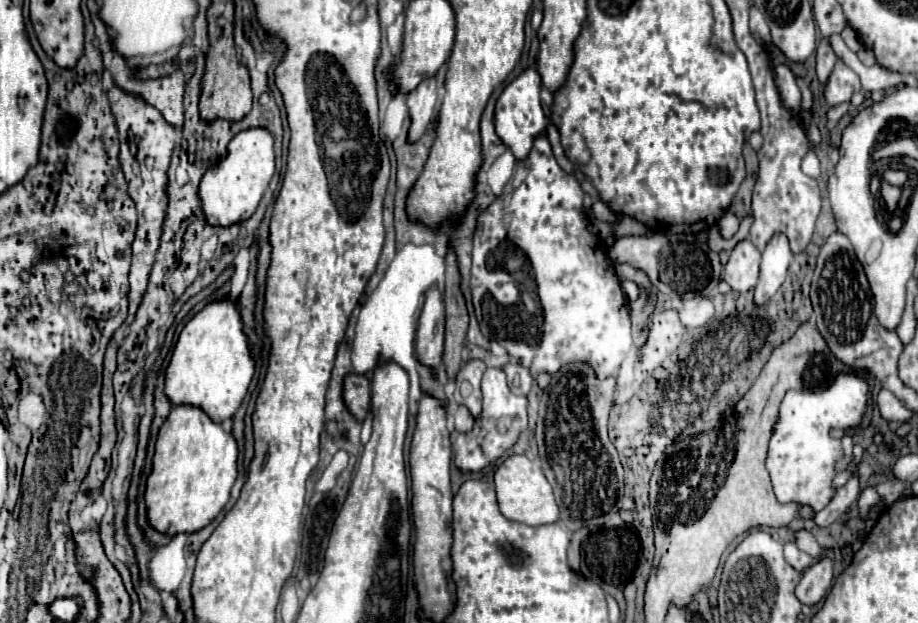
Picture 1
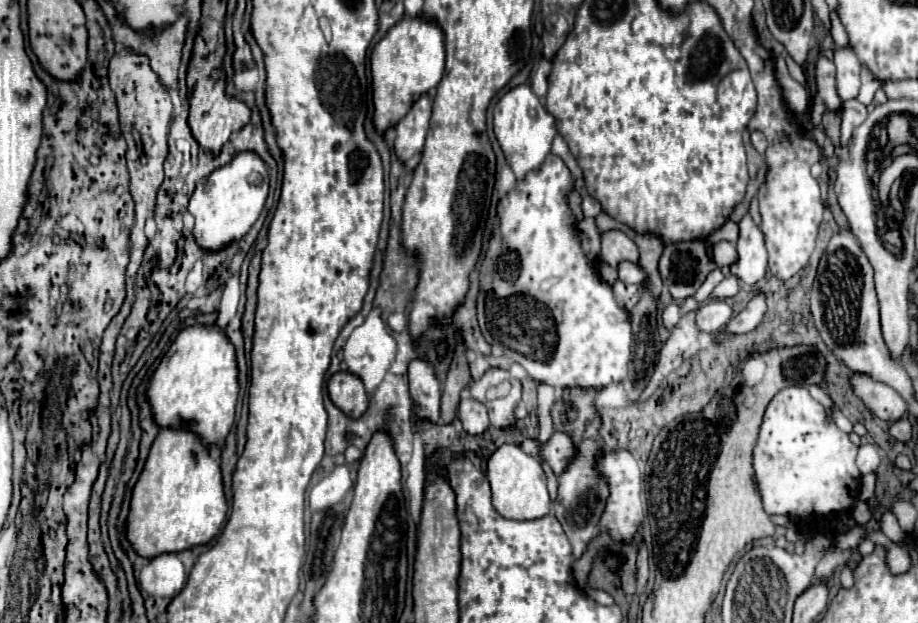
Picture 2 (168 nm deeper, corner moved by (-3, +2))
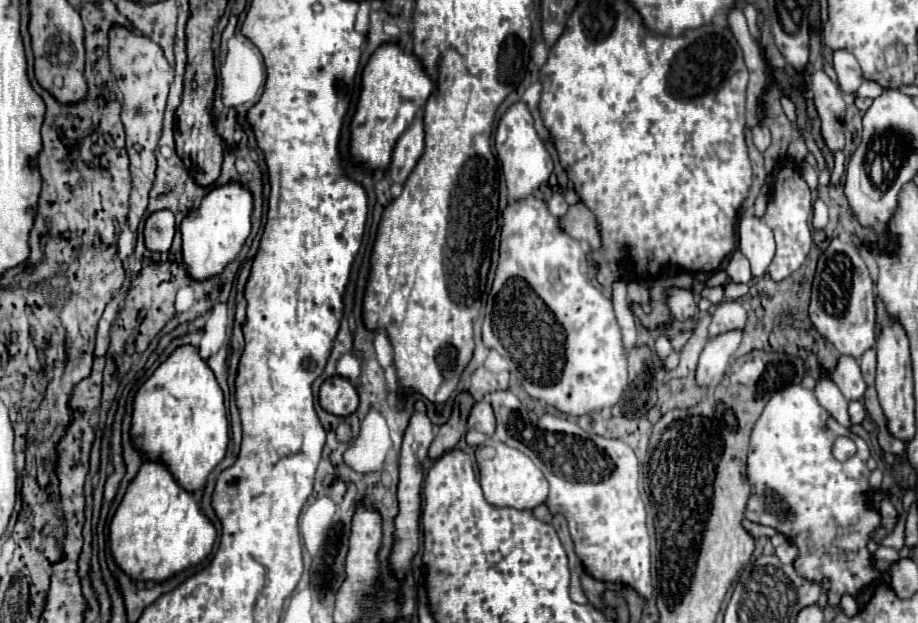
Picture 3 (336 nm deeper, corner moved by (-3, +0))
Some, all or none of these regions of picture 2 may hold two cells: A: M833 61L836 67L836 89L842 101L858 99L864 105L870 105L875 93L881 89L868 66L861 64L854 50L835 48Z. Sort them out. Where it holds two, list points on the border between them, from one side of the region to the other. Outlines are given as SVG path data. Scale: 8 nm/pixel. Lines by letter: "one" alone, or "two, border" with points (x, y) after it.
A: two, border (861, 64), (859, 73), (860, 88), (856, 97)

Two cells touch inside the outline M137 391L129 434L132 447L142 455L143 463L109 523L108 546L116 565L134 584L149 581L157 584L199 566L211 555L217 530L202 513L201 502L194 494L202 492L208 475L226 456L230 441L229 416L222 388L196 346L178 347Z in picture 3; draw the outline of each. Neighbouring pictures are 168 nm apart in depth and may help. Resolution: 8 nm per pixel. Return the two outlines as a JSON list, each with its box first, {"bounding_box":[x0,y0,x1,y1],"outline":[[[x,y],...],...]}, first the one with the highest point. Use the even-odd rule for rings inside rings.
[{"bounding_box":[129,345,230,494],"outline":[[[182,345],[158,366],[137,391],[129,430],[132,447],[142,455],[143,461],[157,461],[167,466],[182,489],[193,494],[202,492],[208,475],[225,458],[230,441],[224,395],[208,362],[200,357],[196,346]]]},{"bounding_box":[109,461,217,584],"outline":[[[143,461],[109,523],[111,557],[134,584],[162,583],[203,563],[211,555],[217,530],[201,510],[201,502],[182,489],[161,462]]]}]

